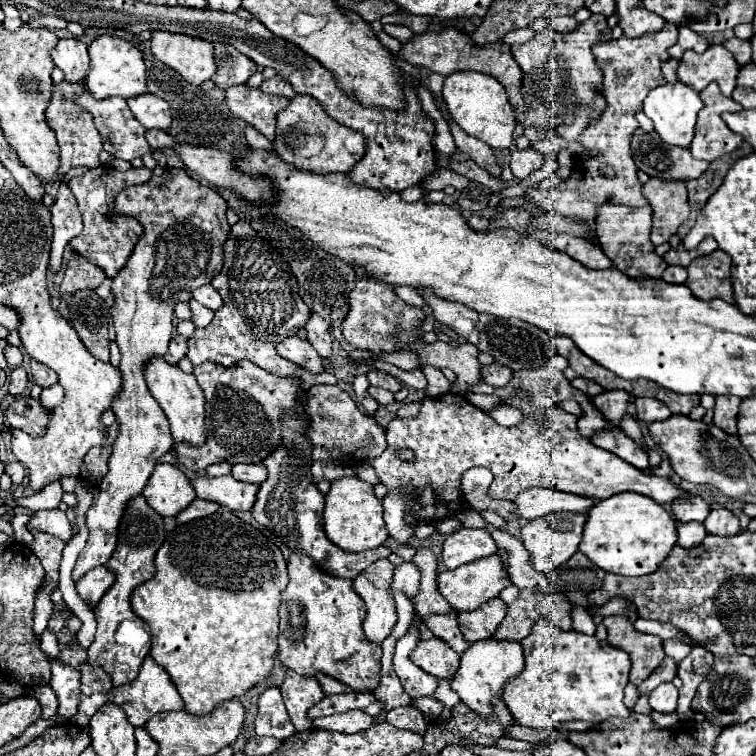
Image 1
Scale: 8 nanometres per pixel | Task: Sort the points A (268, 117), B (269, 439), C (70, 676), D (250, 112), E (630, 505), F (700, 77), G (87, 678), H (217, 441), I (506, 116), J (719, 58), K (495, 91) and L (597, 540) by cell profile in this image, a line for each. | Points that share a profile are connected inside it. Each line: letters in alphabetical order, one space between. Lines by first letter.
A D
B H
C
E L
F J
G
I K

